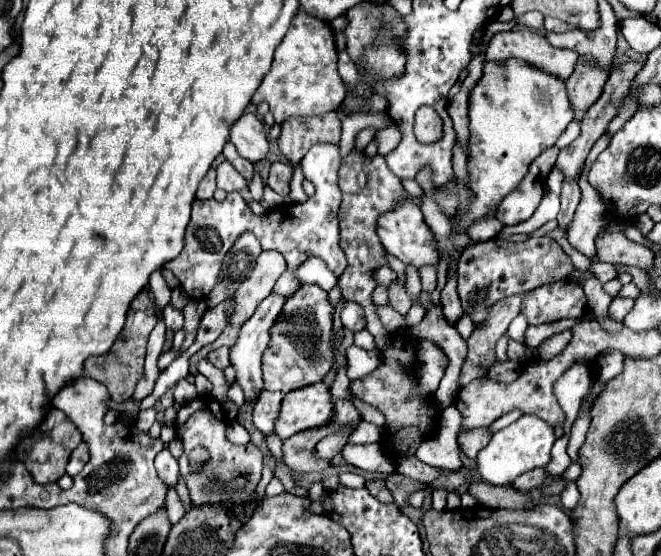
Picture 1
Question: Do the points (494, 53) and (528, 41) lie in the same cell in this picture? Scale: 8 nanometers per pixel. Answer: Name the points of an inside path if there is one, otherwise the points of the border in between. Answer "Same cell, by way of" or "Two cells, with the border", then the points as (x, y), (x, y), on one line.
Same cell, by way of (515, 49)

